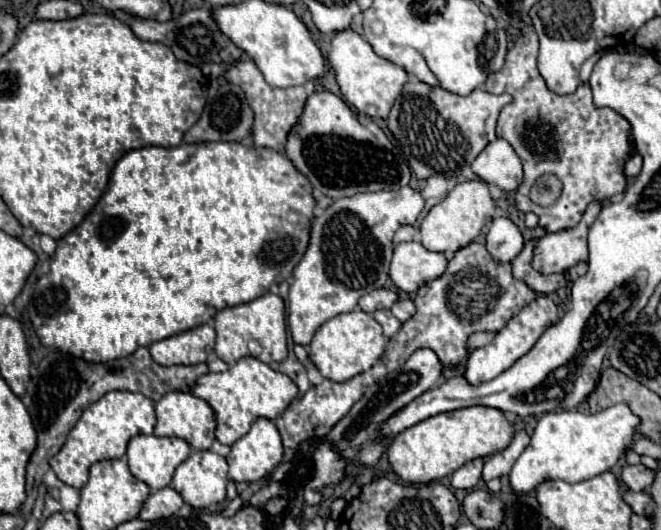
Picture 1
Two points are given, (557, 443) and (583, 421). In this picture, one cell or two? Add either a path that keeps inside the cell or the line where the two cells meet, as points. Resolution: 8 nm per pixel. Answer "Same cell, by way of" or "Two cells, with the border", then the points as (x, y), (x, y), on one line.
Same cell, by way of (558, 444), (580, 442)

